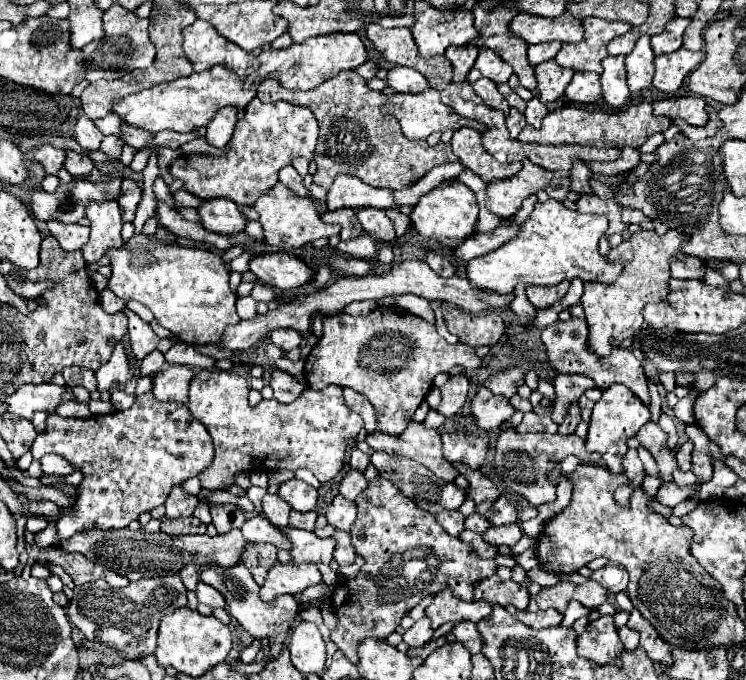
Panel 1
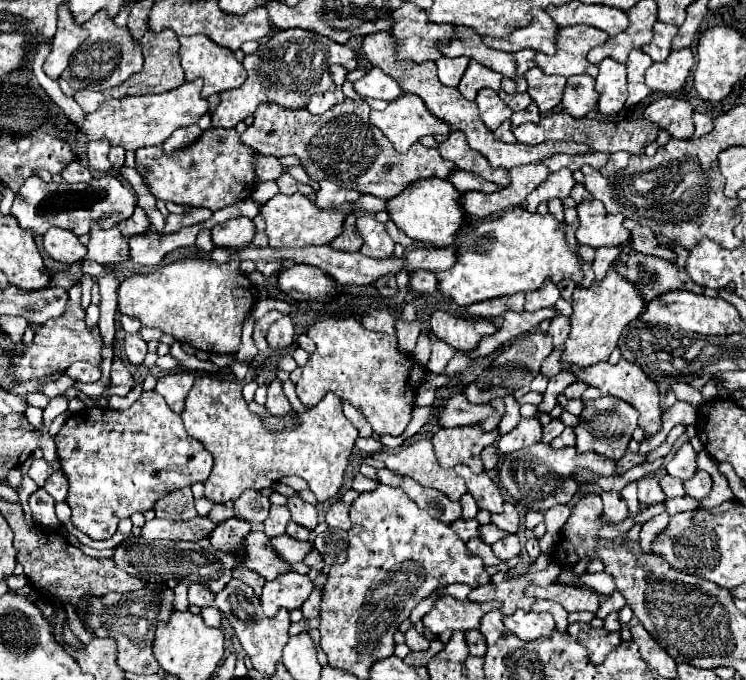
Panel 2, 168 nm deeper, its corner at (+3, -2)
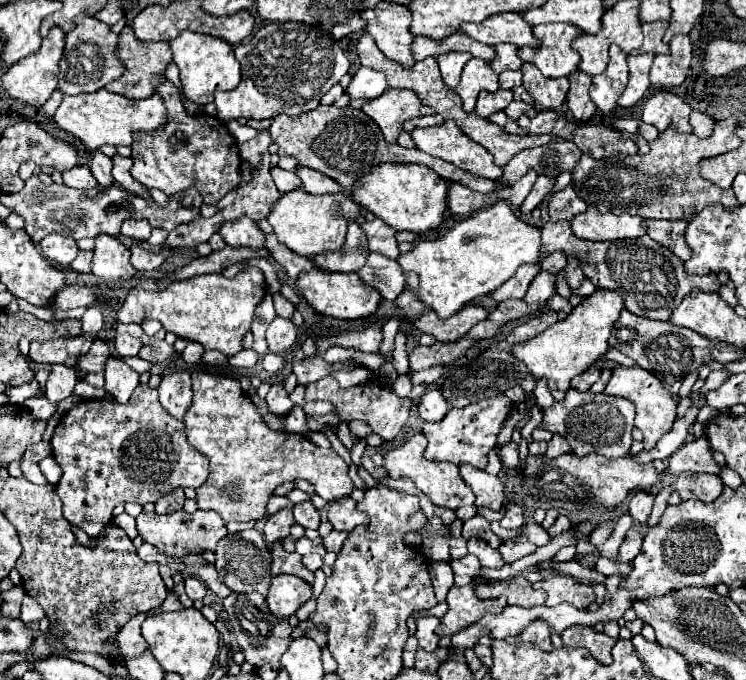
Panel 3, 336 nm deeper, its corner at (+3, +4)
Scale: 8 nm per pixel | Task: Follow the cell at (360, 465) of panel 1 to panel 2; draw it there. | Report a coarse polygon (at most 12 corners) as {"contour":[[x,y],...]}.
{"contour":[[355,475],[353,487],[359,493],[375,489],[377,481],[363,475]]}

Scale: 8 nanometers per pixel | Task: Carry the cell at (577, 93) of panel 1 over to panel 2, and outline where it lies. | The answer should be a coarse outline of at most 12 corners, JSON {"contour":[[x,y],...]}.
{"contour":[[573,75],[563,109],[579,119],[597,107],[595,79]]}

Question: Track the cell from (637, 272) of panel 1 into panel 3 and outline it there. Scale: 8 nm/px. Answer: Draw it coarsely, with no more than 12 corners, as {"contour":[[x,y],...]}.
{"contour":[[595,291],[509,353],[567,391],[609,349],[619,293]]}

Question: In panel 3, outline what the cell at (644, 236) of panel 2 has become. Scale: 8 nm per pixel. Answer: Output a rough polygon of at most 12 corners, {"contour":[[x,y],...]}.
{"contour":[[645,221],[647,235],[675,253],[691,257],[687,221]]}

